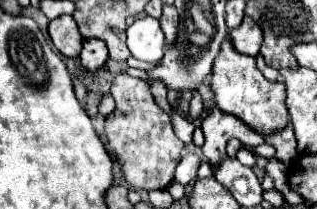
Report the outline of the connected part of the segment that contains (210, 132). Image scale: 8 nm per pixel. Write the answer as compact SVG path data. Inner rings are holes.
M212 105L208 117L200 125L206 143L202 145L204 157L214 167L220 165L226 157L226 143L228 139L236 137L244 147L258 147L264 143L264 137L258 135L258 131L250 131L242 119L234 119L234 115L226 115L226 111L218 111L216 105Z

